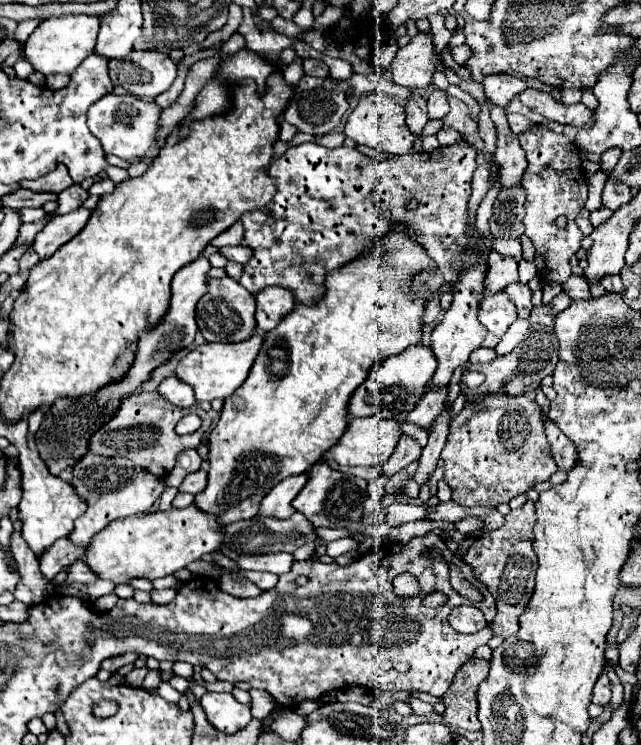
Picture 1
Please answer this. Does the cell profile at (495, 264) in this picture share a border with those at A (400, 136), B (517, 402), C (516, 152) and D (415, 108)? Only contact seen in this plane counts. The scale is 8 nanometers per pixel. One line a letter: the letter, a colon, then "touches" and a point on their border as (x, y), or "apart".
A: apart
B: apart
C: apart
D: apart

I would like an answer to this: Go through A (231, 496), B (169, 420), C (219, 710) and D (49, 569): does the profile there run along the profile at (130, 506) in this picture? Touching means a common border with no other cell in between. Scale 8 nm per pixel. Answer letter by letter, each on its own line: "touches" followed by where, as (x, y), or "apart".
A: apart
B: touches (130, 460)
C: apart
D: touches (75, 544)

